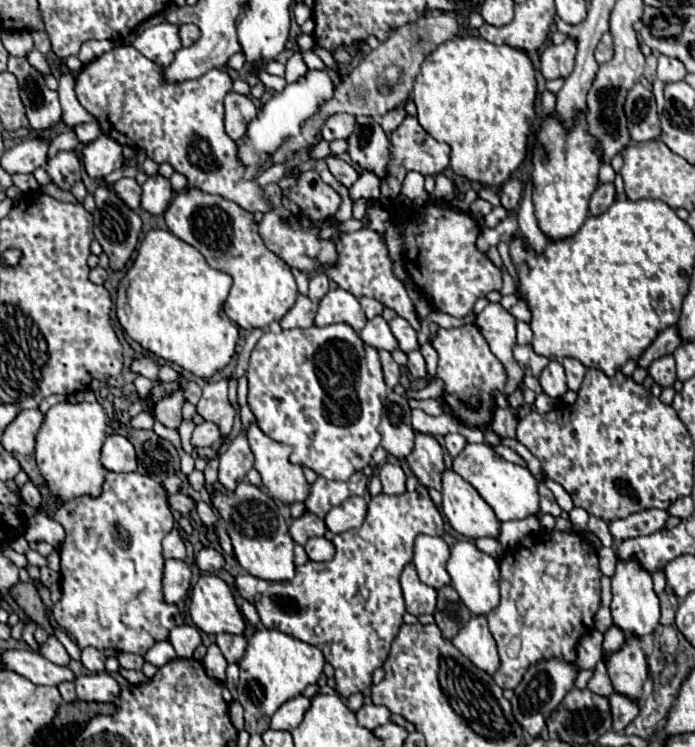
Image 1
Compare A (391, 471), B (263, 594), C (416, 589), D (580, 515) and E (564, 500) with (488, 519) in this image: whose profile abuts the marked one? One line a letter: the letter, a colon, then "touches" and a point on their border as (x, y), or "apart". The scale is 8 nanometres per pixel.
A: apart
B: touches (442, 515)
C: apart
D: apart
E: apart

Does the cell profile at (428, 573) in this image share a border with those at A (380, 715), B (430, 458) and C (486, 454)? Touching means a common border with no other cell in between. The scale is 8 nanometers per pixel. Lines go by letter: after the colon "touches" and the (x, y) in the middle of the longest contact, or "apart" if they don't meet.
A: apart
B: apart
C: apart

